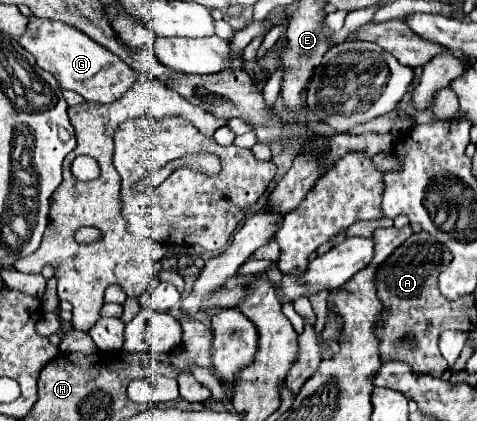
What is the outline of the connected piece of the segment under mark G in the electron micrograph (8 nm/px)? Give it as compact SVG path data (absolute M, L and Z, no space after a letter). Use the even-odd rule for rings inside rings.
M32 16L26 34L20 38L20 44L36 58L40 68L50 72L58 80L62 88L78 92L88 102L100 102L100 104L114 102L136 80L136 72L124 60L120 60L116 54L108 52L104 46L84 36L84 32L70 28L68 24L62 22L40 20Z

